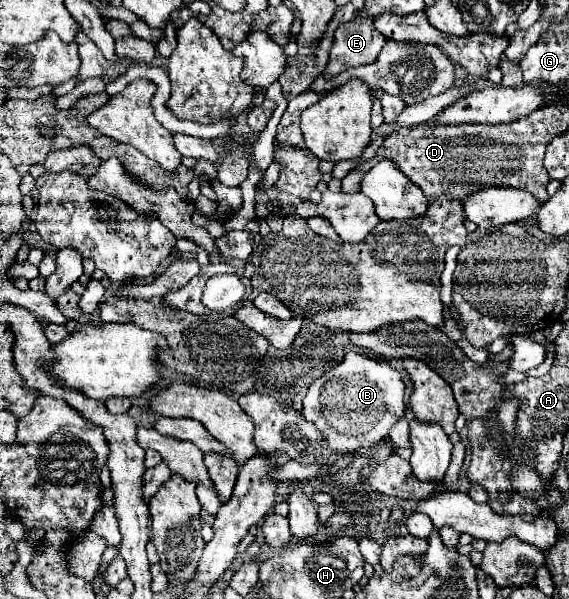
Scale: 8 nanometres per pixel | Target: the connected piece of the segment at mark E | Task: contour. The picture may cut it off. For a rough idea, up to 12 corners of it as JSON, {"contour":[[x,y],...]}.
{"contour":[[370,17],[334,33],[326,79],[374,63],[386,37]]}

